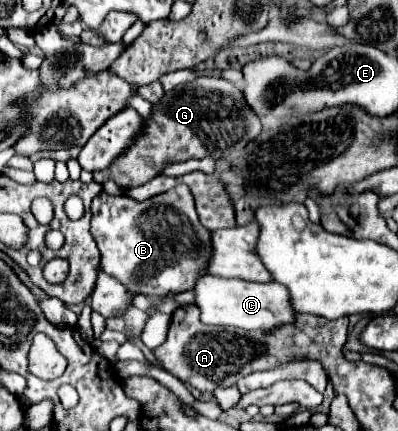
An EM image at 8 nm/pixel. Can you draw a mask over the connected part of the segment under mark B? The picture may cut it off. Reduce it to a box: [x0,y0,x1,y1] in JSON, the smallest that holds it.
[91,187,211,297]

